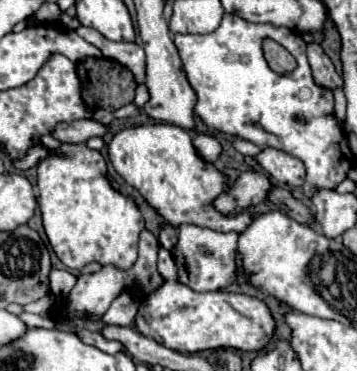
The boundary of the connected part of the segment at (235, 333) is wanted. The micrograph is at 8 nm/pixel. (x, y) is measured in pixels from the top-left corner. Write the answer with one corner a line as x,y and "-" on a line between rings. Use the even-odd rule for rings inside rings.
165,248
159,250
159,274
163,276
163,284
139,304
139,320
135,320
135,328
143,336
149,336
183,354
209,348
261,350
273,336
275,322
269,308
261,300
223,290
195,292
189,286
183,286
179,282
173,256

